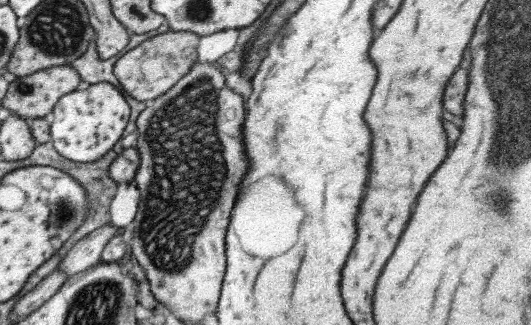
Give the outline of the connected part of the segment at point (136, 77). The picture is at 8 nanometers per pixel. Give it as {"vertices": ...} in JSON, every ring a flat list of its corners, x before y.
{"vertices":[[165,32,143,41,127,51,114,65,113,73,123,91,134,99,148,102,167,93,197,63,197,47,201,36,194,32]]}

